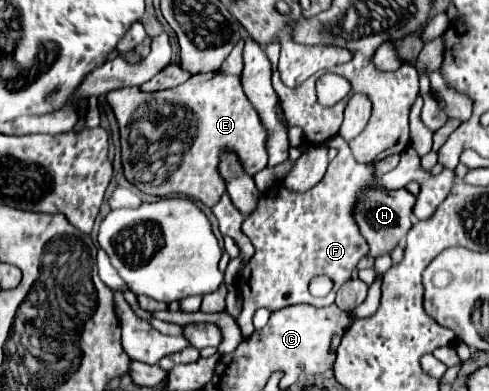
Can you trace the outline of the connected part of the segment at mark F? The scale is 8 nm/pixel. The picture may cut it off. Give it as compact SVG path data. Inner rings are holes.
M334 135L332 141L334 143L330 147L338 147L338 155L330 161L328 171L318 185L314 185L306 193L294 193L274 187L260 197L256 211L242 223L242 231L256 249L236 283L242 297L242 309L236 317L236 323L240 325L244 337L250 336L255 330L252 315L258 307L276 311L296 303L308 303L316 307L334 303L338 287L350 279L360 257L368 253L368 245L352 219L352 207L356 203L356 197L362 192L369 187L400 189L410 181L416 181L420 185L420 193L416 197L414 215L418 219L428 219L454 185L454 171L446 169L440 175L424 171L420 167L418 153L412 147L402 153L398 167L384 177L377 178L372 165L360 165L354 161L348 143L344 143L344 137ZM318 275L326 275L334 281L334 287L326 297L312 297L308 291L310 281Z

